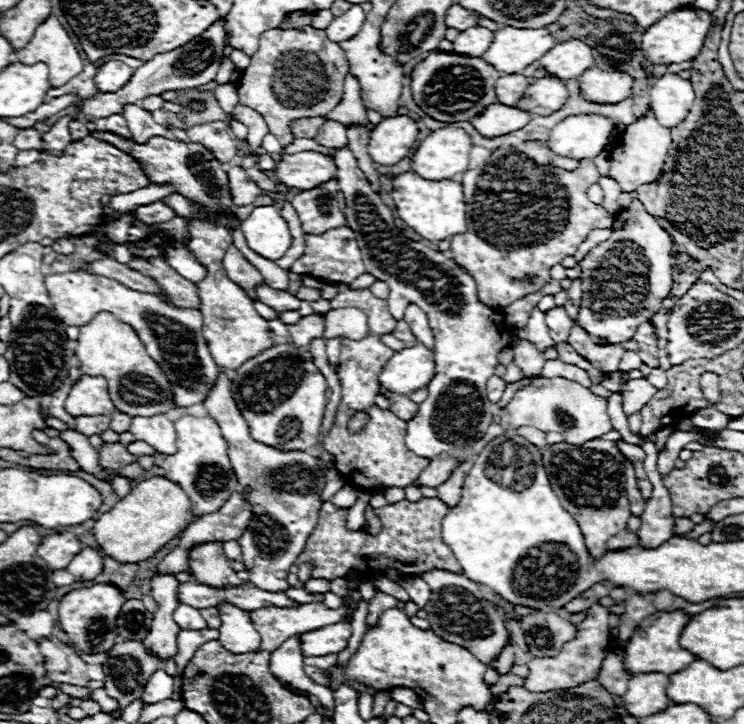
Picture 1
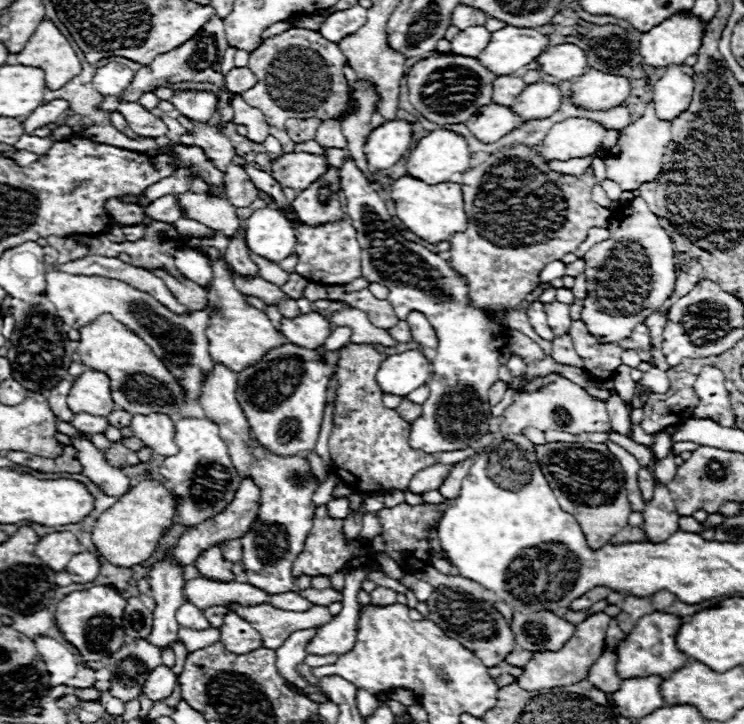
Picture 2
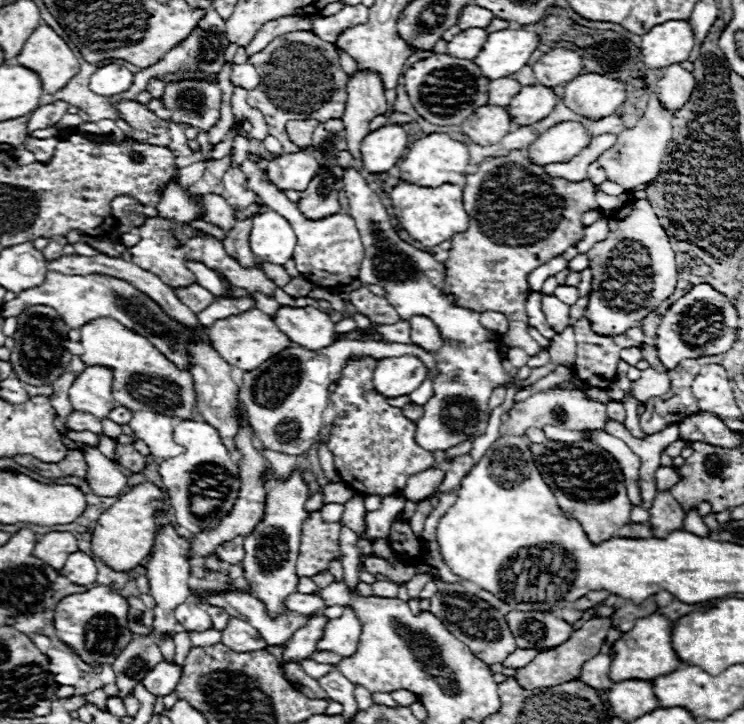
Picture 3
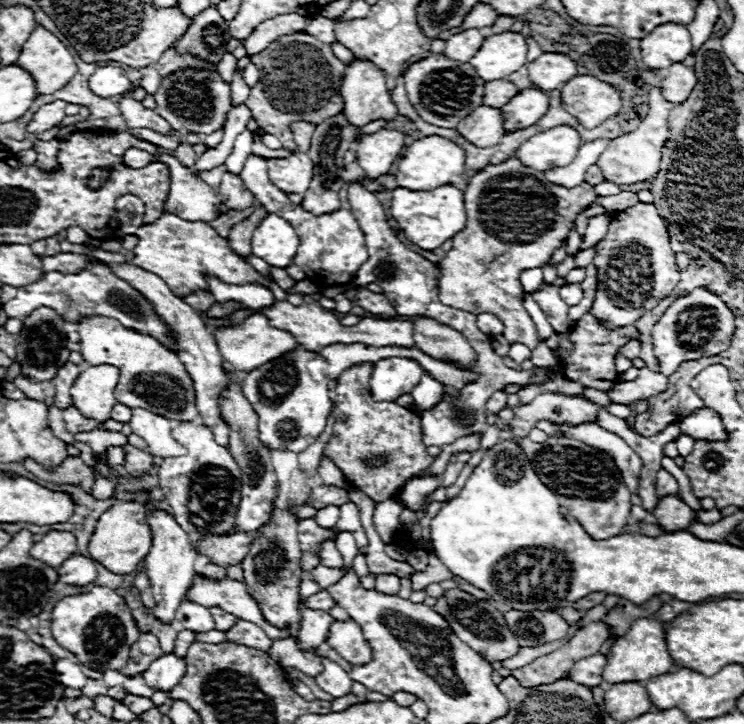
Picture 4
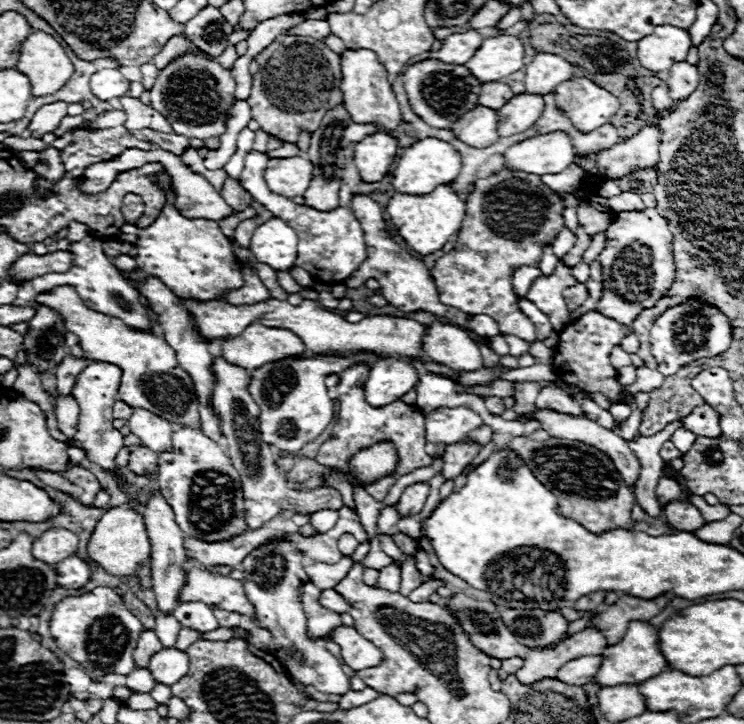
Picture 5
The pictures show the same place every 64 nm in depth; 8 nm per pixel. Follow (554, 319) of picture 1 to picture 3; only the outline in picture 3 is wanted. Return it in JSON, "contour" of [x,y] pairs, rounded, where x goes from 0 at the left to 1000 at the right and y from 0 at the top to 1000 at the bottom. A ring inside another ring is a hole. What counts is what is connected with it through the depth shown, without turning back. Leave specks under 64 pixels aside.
{"contour":[[[728,409],[728,431],[734,434],[734,442],[742,450],[742,456],[755,459],[758,453],[766,450],[763,428],[766,423],[753,417],[747,409]]]}

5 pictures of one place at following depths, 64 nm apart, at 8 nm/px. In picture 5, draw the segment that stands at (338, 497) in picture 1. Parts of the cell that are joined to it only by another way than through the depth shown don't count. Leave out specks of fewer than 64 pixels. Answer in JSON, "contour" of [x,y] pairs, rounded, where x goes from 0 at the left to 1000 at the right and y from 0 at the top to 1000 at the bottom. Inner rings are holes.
{"contour":[[[444,702],[422,707],[422,710],[419,710],[419,715],[417,715],[419,727],[422,727],[427,735],[444,732],[444,729],[452,724],[452,718],[454,718],[454,704],[444,704]]]}

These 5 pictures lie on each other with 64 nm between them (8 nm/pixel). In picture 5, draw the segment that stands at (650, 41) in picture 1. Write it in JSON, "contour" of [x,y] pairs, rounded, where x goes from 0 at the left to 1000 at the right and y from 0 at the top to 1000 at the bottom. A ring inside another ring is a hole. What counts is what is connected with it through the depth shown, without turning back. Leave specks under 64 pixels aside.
{"contour":[[[903,33],[882,36],[874,50],[866,50],[858,58],[858,83],[866,94],[876,99],[901,97],[906,86],[922,83],[927,64],[930,58],[925,41],[917,41]]]}

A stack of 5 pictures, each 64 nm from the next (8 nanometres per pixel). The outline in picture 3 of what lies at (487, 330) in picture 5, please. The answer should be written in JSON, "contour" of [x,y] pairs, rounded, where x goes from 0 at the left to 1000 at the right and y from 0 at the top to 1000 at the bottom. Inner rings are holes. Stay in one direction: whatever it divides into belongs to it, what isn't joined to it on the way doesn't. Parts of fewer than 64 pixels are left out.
{"contour":[[[648,431],[648,448],[669,461],[677,461],[683,456],[683,442],[672,431]]]}

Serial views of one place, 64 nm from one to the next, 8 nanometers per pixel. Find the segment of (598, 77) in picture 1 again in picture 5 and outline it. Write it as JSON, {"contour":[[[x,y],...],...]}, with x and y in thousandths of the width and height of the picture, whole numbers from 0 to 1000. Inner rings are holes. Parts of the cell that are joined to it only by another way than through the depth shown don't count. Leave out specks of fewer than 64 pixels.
{"contour":[[[766,108],[747,119],[747,144],[780,182],[796,182],[815,171],[833,141],[825,130],[790,108]]]}

